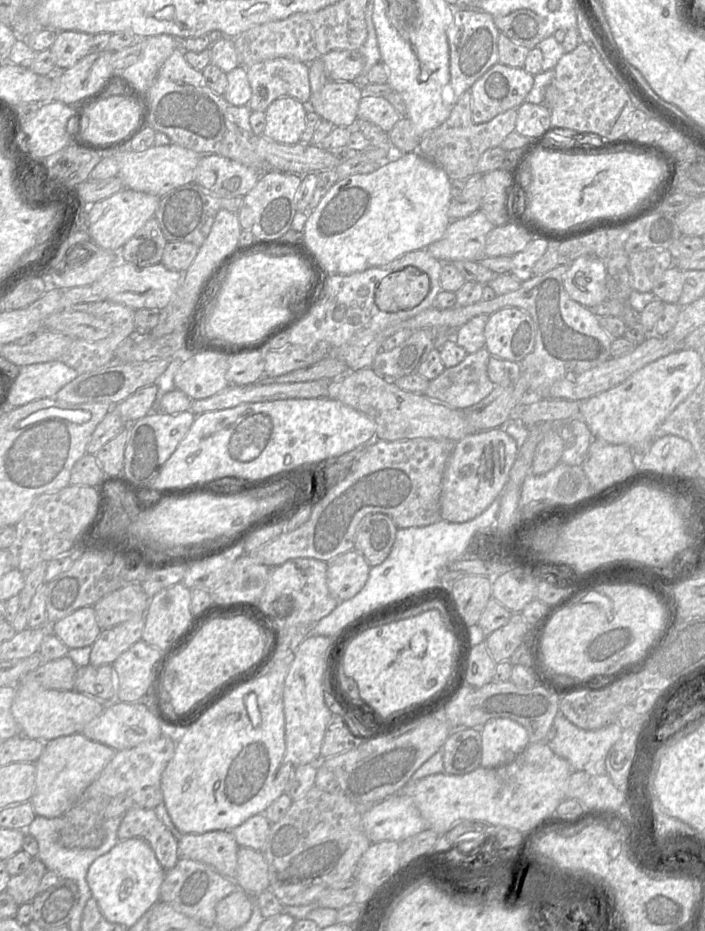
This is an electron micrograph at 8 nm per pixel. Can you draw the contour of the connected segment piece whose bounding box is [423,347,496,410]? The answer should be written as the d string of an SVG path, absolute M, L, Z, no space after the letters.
M486 347L467 354L458 365L431 380L423 395L458 410L477 404L496 386L487 373L490 356Z

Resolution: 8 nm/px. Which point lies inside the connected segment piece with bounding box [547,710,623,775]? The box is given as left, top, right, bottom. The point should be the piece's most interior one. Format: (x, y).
(585, 750)

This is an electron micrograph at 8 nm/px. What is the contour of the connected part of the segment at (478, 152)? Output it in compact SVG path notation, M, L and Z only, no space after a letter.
M468 89L458 98L449 117L440 126L420 137L418 152L440 166L450 180L467 180L474 175L481 155L490 148L500 146L515 131L517 108L509 109L488 122L476 124L472 120L471 99L471 89Z

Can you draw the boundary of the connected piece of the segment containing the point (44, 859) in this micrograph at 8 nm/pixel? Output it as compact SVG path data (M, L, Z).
M36 816L26 828L26 833L34 837L38 843L37 858L45 865L47 871L53 871L60 878L73 880L79 890L77 905L84 906L92 898L92 893L87 883L87 872L90 865L100 856L109 852L119 841L117 832L121 817L108 818L103 822L105 839L98 848L66 848L59 843L59 832L63 827L63 817L45 818Z

